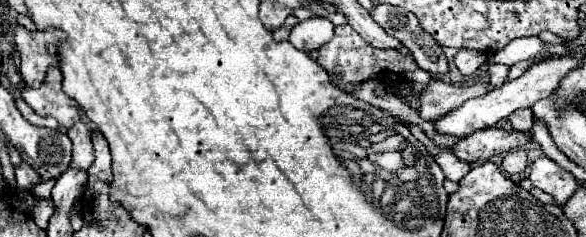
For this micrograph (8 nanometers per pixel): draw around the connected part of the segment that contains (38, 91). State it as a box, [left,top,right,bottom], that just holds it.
[21,68,79,128]

